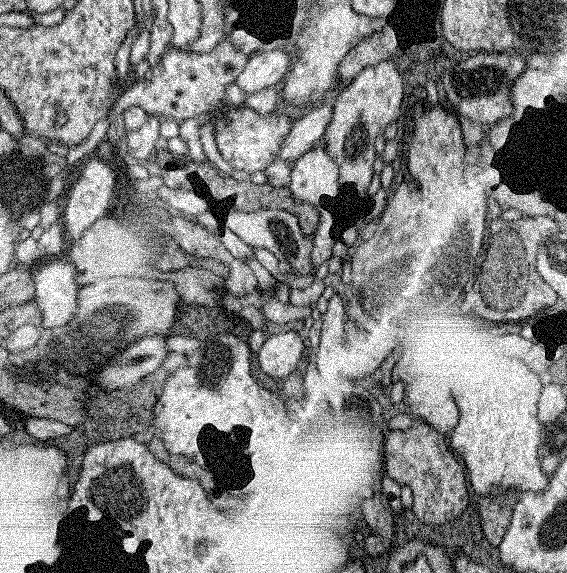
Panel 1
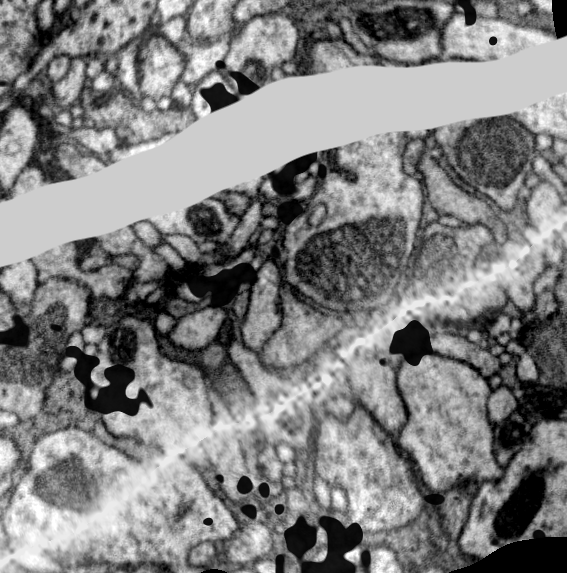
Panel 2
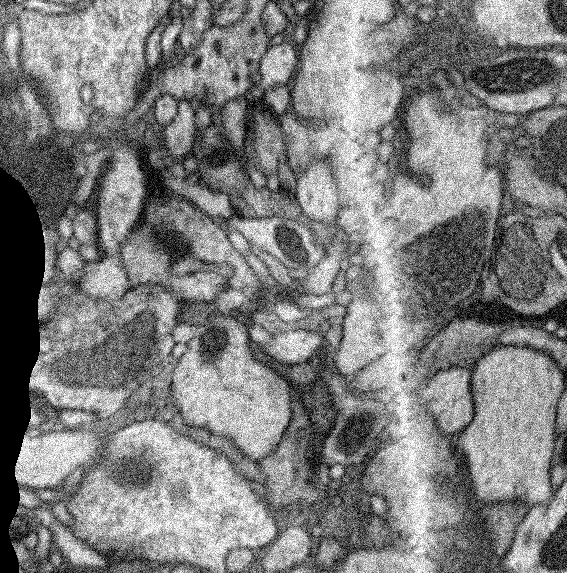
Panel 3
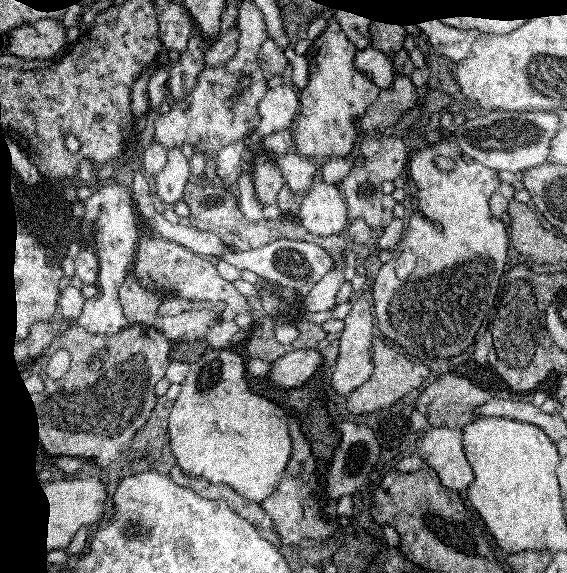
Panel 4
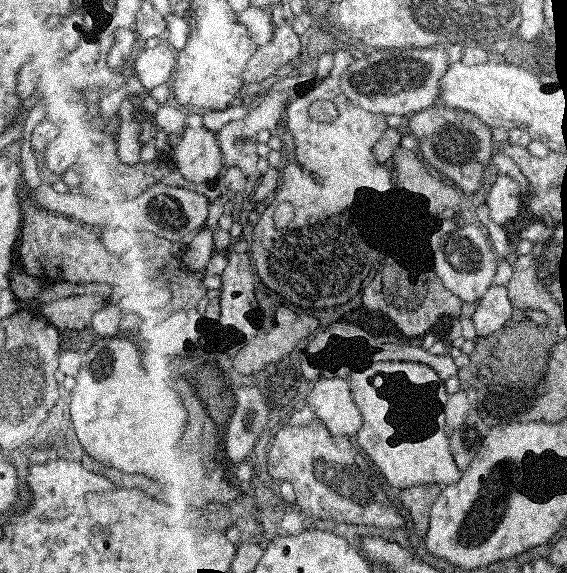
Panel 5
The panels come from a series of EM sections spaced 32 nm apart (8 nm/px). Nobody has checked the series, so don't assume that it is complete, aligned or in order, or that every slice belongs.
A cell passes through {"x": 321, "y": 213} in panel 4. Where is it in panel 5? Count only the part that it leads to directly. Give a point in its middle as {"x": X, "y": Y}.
{"x": 198, "y": 158}

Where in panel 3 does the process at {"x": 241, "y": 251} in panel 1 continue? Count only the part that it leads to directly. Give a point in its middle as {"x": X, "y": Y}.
{"x": 239, "y": 243}

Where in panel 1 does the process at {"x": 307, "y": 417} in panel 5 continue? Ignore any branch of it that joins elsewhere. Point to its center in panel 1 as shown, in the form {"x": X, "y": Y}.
{"x": 402, "y": 422}

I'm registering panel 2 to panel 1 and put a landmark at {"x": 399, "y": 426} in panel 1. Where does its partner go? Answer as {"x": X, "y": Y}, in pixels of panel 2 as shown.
{"x": 337, "y": 413}

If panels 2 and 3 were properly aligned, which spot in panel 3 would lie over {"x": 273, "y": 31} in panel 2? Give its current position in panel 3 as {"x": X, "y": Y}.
{"x": 374, "y": 88}

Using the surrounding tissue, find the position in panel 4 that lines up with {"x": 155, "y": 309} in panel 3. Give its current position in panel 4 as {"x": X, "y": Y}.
{"x": 147, "y": 348}

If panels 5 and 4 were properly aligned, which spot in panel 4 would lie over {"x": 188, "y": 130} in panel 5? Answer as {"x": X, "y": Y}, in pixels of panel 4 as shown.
{"x": 312, "y": 182}

